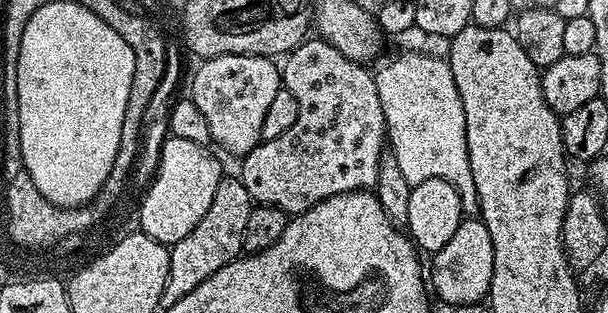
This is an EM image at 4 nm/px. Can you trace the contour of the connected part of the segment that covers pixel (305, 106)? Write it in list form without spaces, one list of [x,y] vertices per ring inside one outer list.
[[[305,39],[296,49],[292,49],[290,53],[286,54],[285,60],[281,65],[282,88],[293,91],[293,99],[297,99],[297,123],[293,123],[293,127],[289,127],[289,131],[285,131],[285,135],[281,135],[281,139],[263,141],[249,150],[242,158],[243,173],[241,172],[241,180],[245,191],[249,191],[252,202],[255,205],[272,205],[288,215],[303,213],[309,207],[313,207],[317,203],[321,203],[335,195],[374,190],[375,184],[379,179],[379,164],[383,158],[385,146],[388,144],[387,124],[385,123],[385,115],[381,111],[381,99],[377,99],[377,83],[372,70],[367,65],[359,65],[353,59],[341,55],[341,51],[337,51],[337,47],[333,47],[329,41],[322,39],[311,40]]]

